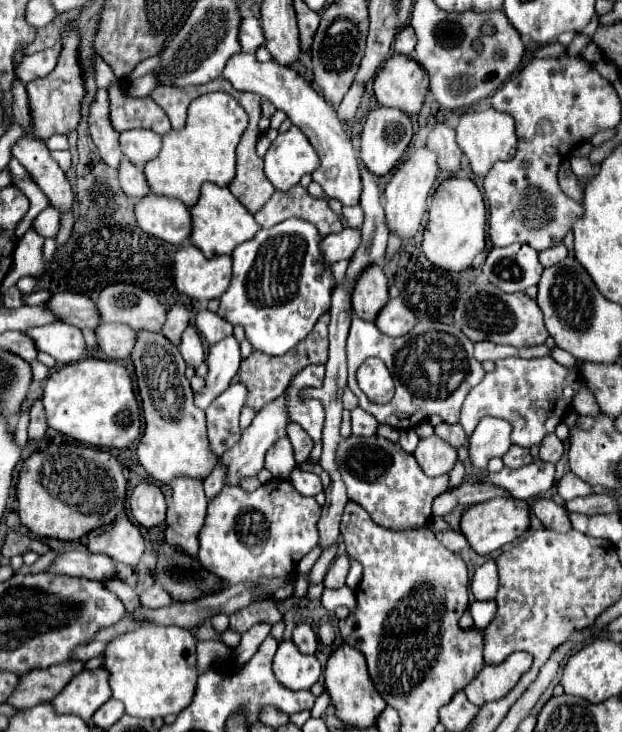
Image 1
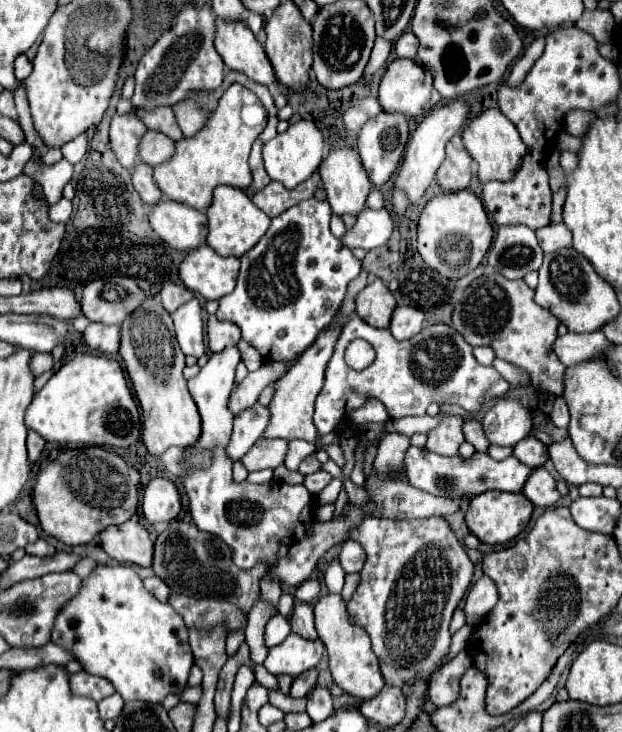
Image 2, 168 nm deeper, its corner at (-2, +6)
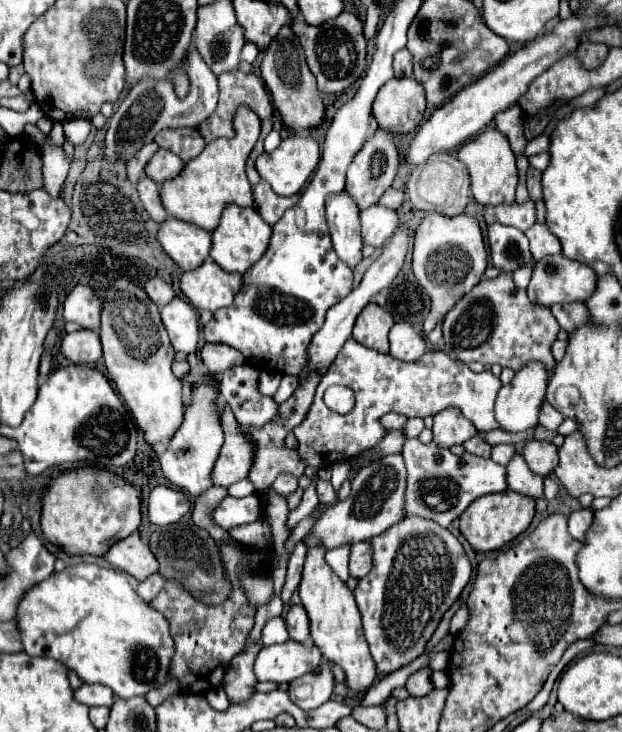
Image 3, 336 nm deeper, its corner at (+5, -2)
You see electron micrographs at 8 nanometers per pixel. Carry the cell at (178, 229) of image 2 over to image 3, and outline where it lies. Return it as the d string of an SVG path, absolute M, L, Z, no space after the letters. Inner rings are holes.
M178 218L164 220L156 238L164 252L174 258L182 270L198 268L210 252L210 232Z

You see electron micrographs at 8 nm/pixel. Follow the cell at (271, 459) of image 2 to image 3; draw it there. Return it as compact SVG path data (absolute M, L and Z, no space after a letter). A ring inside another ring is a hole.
M228 404L222 406L222 430L226 434L220 458L214 466L212 480L218 486L230 486L238 480L248 478L248 468L252 468L256 450L252 440L240 432L236 418L232 416L232 410L228 410Z

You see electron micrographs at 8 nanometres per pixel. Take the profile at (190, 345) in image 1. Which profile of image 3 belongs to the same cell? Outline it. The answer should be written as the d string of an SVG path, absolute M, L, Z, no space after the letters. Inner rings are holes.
M174 298L160 310L160 314L174 350L194 354L198 344L198 312L190 306L190 302Z

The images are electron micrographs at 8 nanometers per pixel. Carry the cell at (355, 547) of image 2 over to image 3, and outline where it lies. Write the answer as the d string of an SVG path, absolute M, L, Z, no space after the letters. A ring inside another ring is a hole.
M358 542L350 550L350 576L364 578L372 568L372 550L368 542Z

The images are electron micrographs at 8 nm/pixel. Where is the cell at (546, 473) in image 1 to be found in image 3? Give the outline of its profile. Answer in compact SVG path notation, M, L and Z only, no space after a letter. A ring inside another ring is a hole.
M412 438L404 444L404 462L408 470L406 512L412 516L430 518L444 528L448 528L450 522L456 520L472 500L484 494L508 490L506 466L468 452L458 458L450 450L438 448L434 444L422 444L418 438Z

